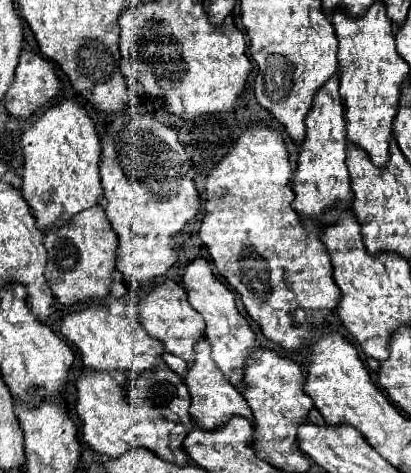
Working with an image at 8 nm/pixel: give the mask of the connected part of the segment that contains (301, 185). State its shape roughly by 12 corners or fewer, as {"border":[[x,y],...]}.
{"border":[[338,72],[316,92],[294,210],[334,222],[352,200]]}

